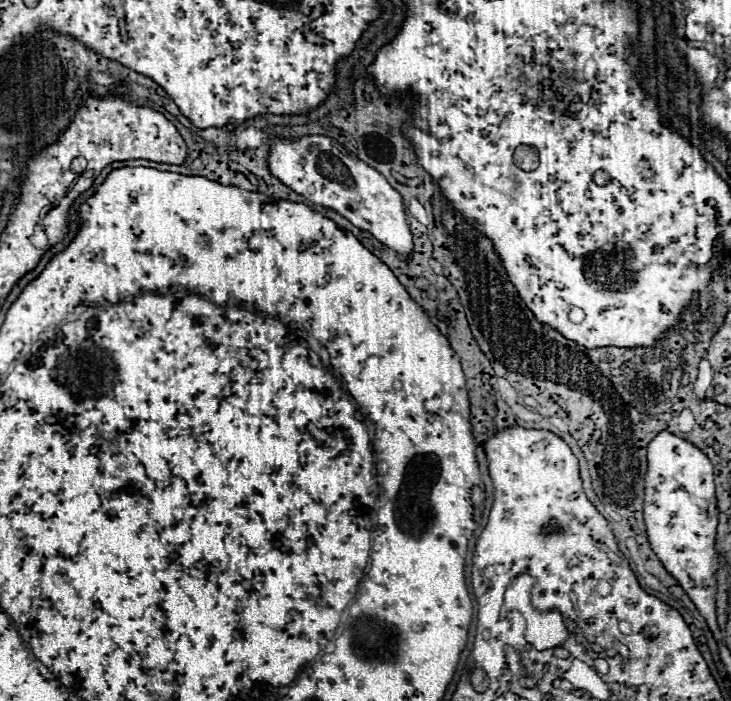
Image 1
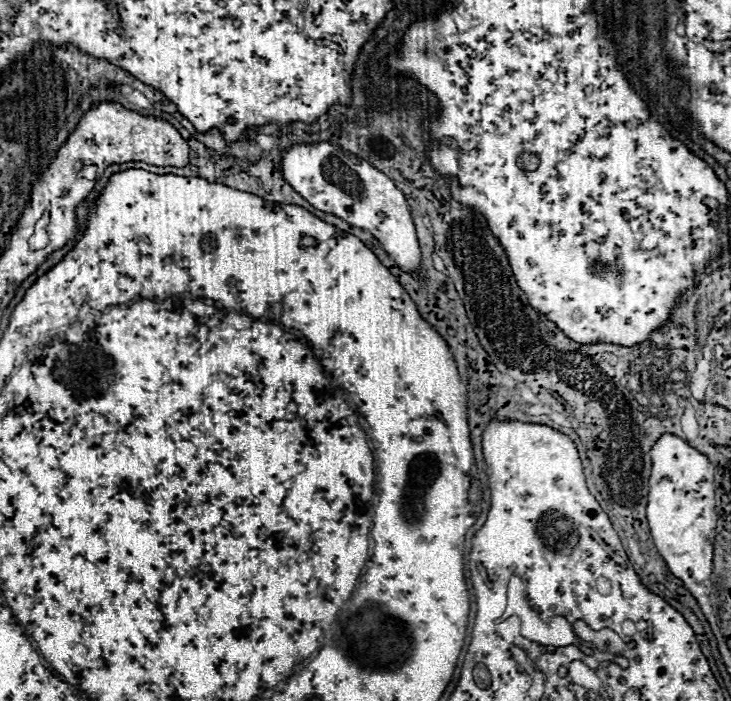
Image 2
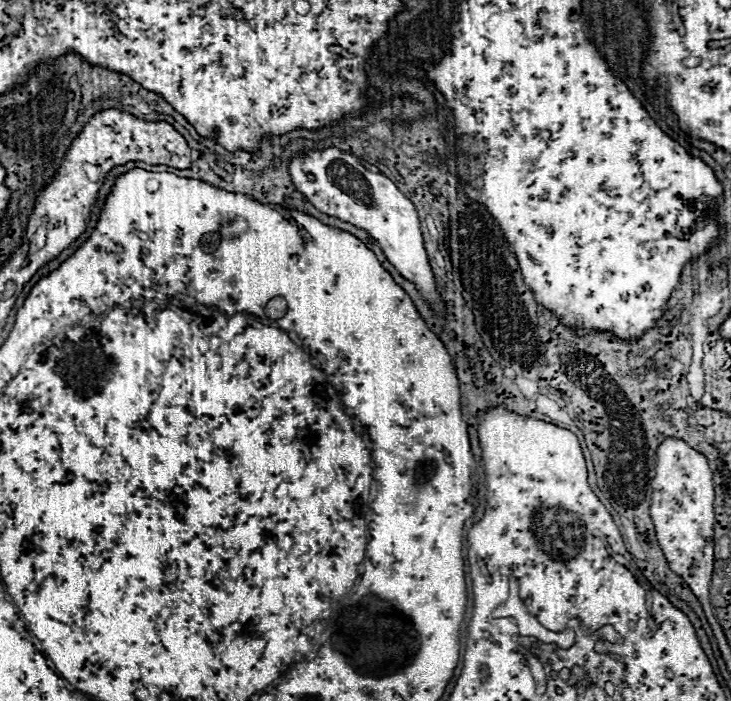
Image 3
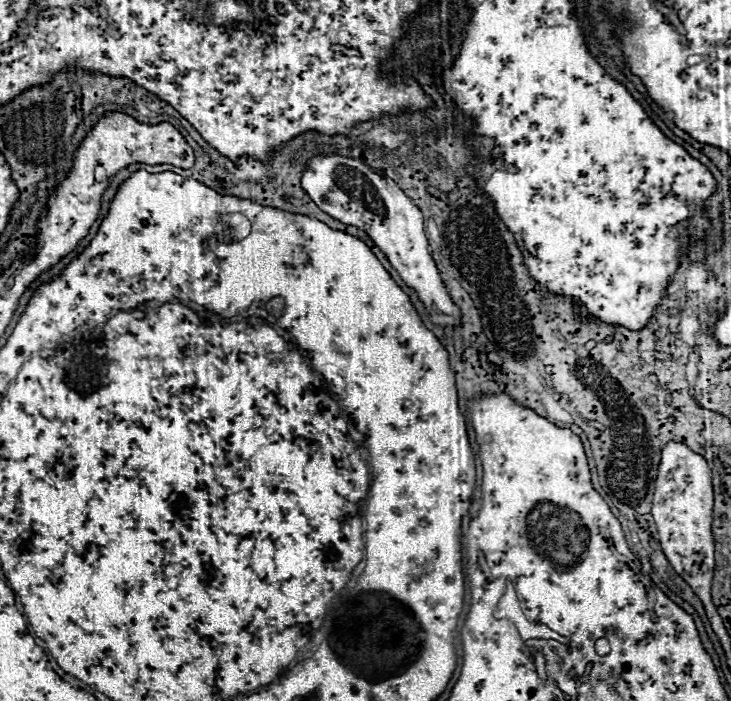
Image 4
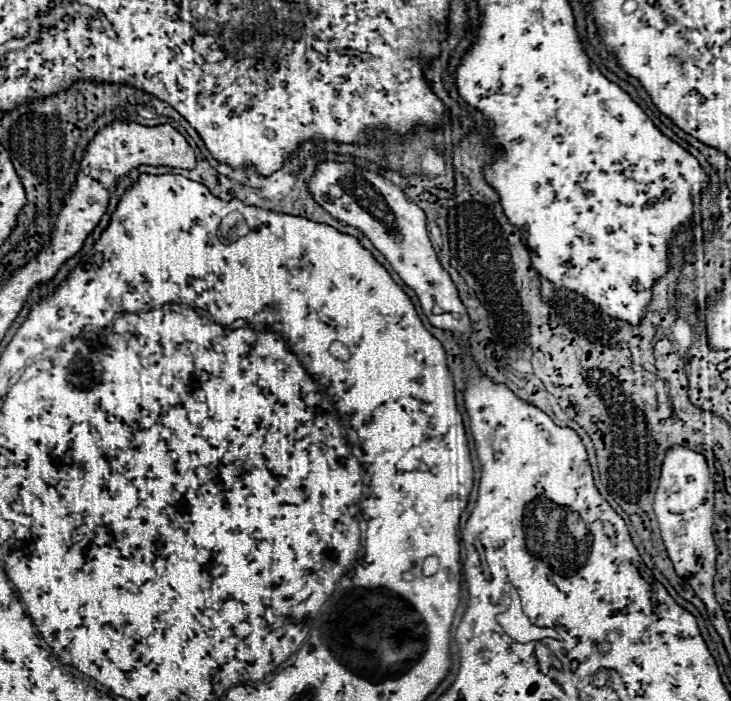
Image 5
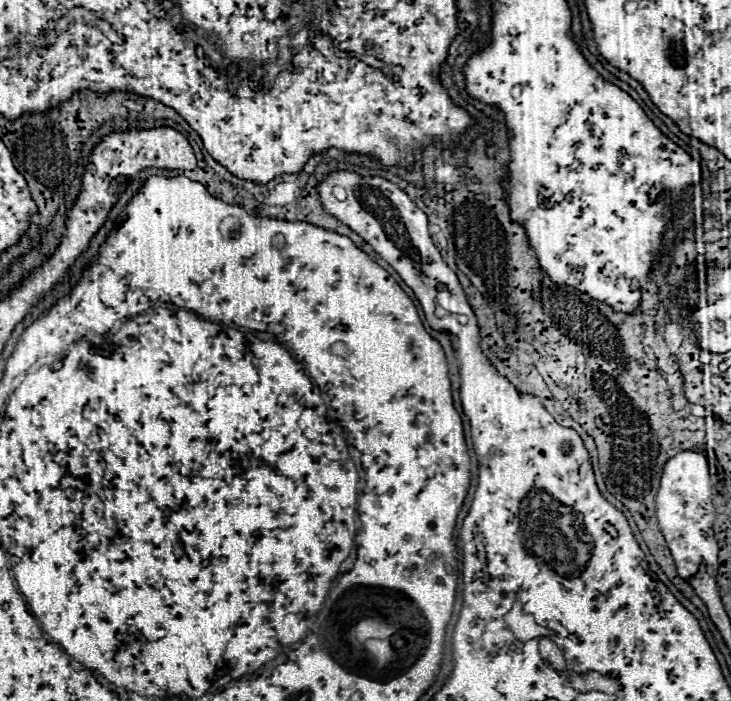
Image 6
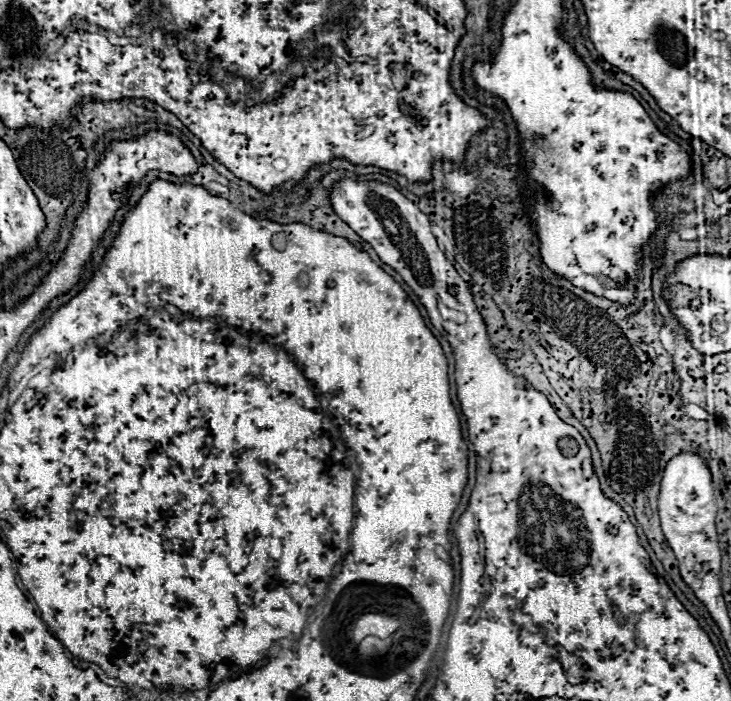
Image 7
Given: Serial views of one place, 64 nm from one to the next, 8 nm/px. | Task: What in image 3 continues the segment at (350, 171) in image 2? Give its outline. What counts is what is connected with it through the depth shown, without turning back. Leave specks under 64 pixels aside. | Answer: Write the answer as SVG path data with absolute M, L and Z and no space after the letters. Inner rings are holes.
M338 148L306 150L302 154L296 154L290 160L288 172L298 192L302 192L306 200L314 204L314 208L366 230L380 244L390 264L394 264L394 268L398 268L398 272L406 276L406 280L414 280L422 296L434 308L444 308L426 258L418 214L412 202L396 188L390 178L386 178L376 166L368 164L366 160Z

